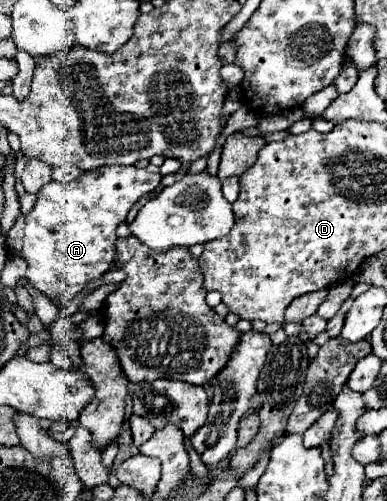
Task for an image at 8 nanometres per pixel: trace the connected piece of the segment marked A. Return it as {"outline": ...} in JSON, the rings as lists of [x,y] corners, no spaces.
{"outline":[[[135,165],[105,166],[96,171],[86,171],[78,179],[68,183],[48,183],[38,193],[34,209],[26,215],[24,227],[24,247],[22,257],[28,263],[26,277],[28,281],[54,301],[68,301],[84,289],[88,279],[100,277],[114,263],[114,241],[116,227],[126,219],[130,207],[148,191],[154,191],[160,185],[162,175],[138,169]]]}

